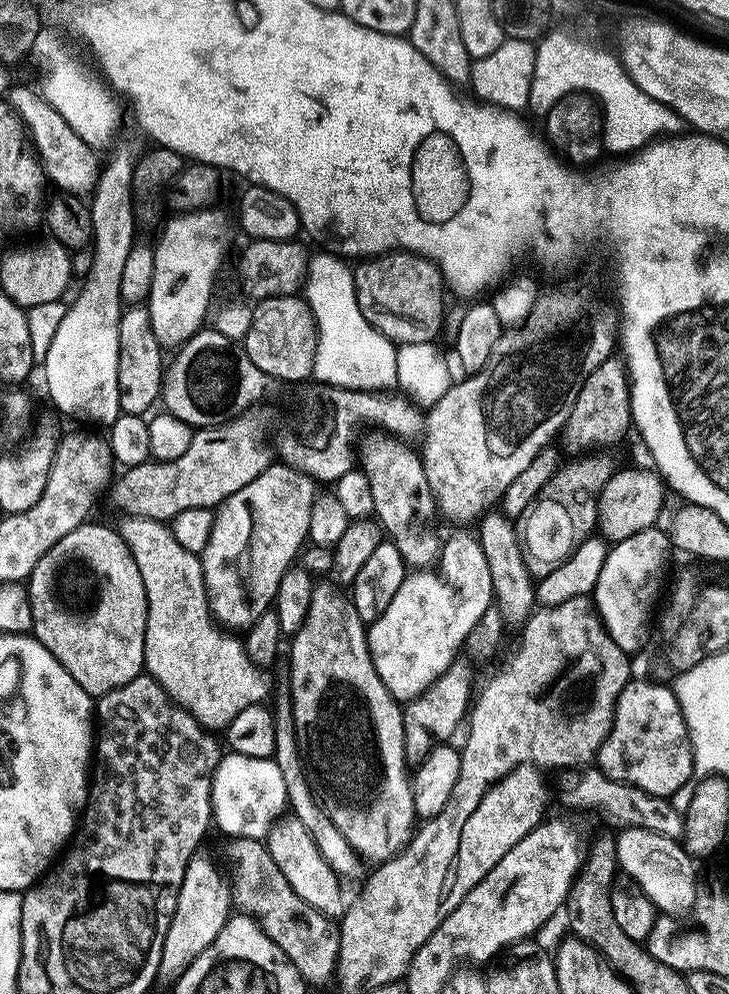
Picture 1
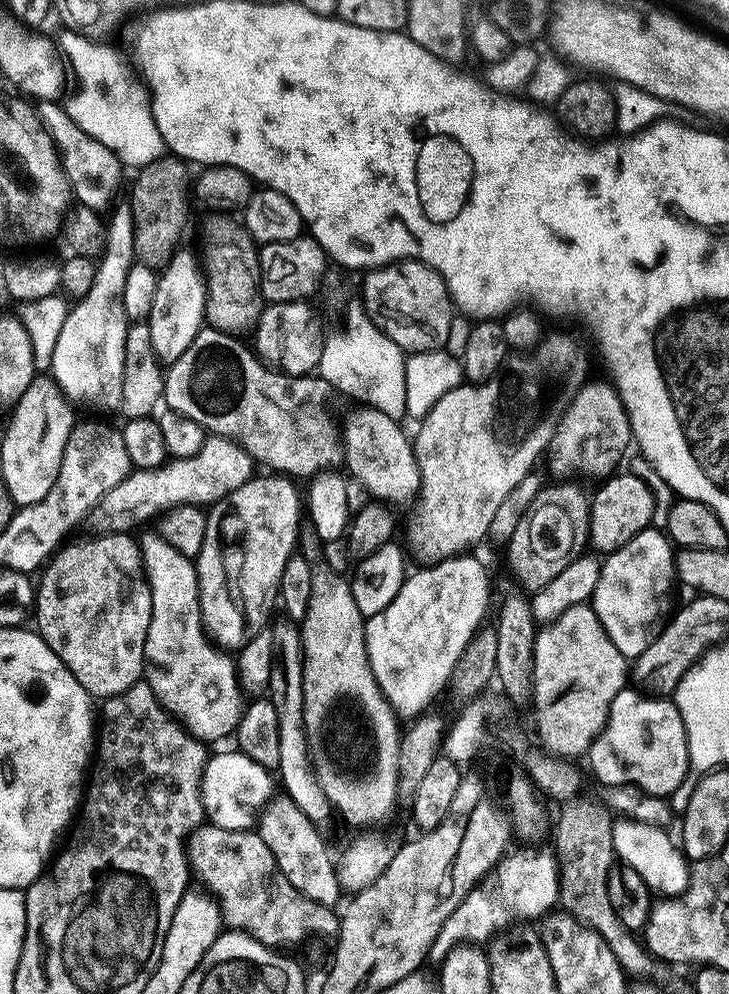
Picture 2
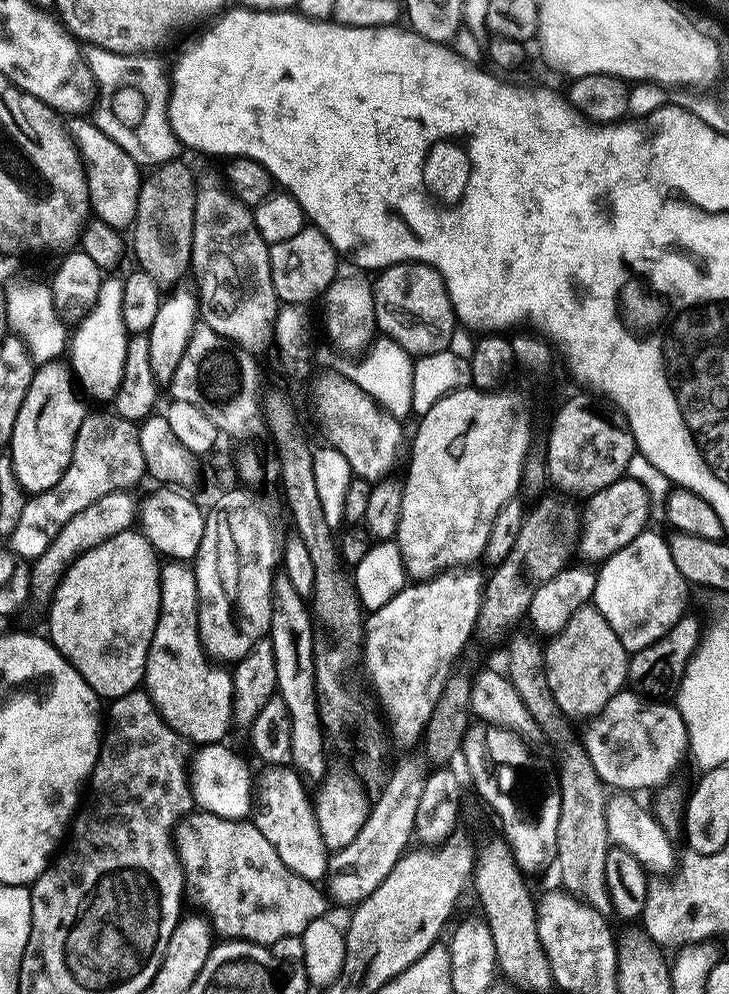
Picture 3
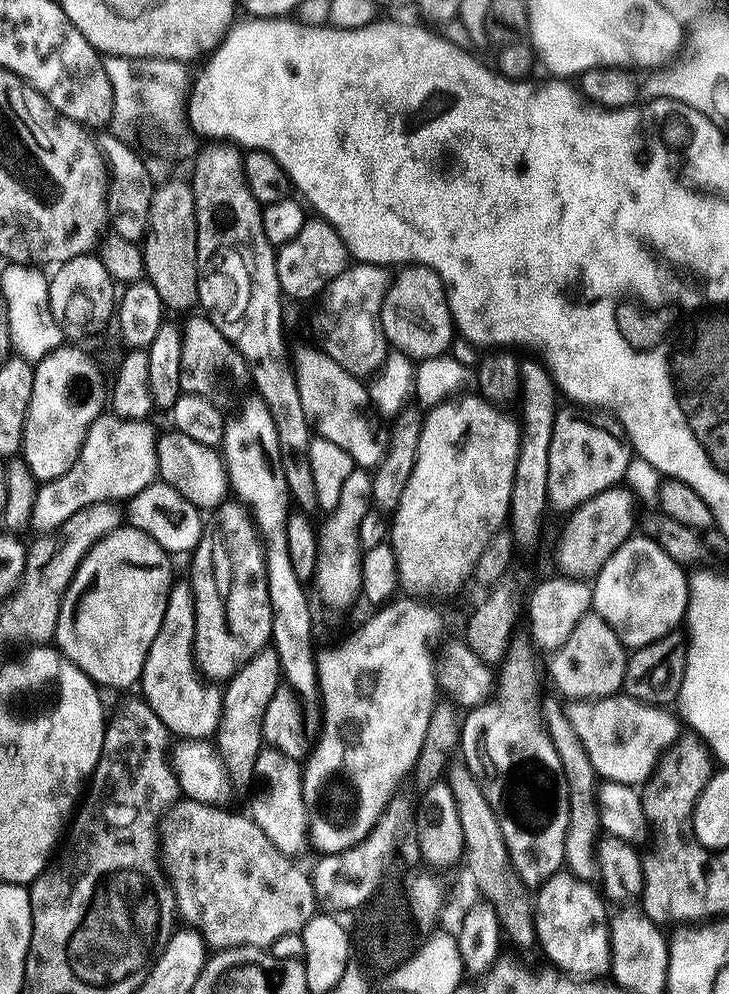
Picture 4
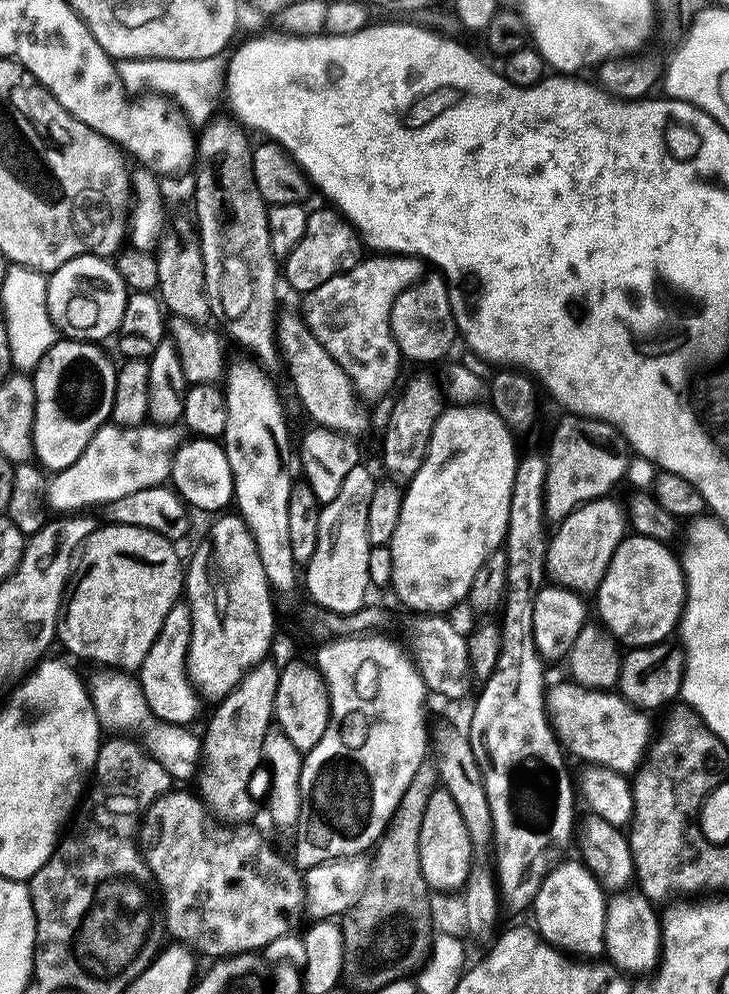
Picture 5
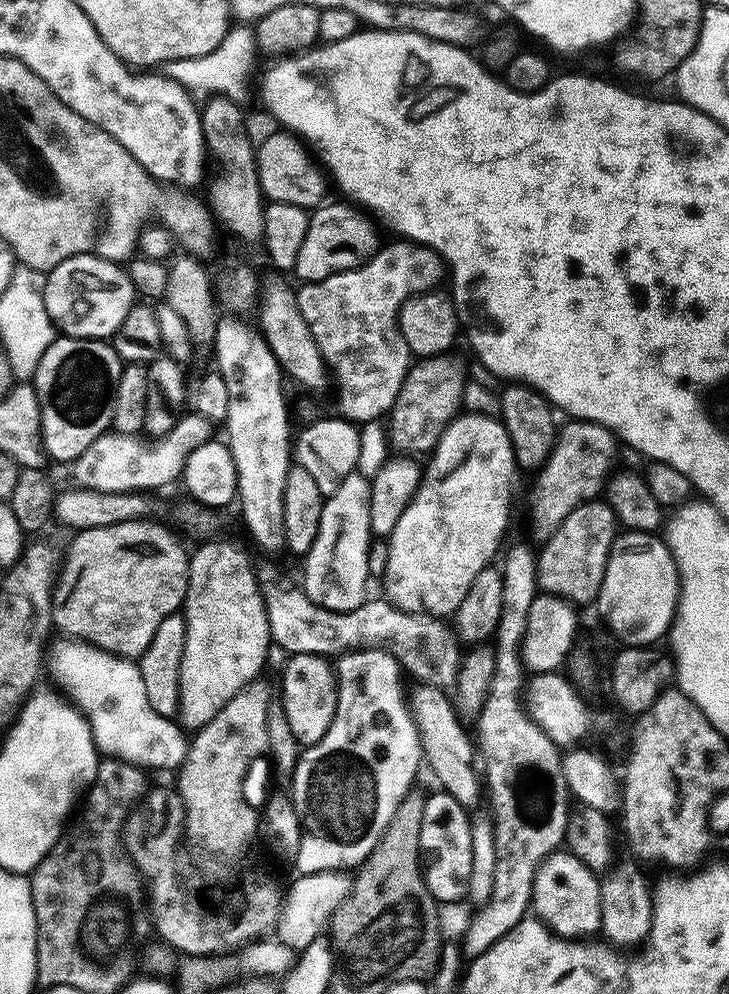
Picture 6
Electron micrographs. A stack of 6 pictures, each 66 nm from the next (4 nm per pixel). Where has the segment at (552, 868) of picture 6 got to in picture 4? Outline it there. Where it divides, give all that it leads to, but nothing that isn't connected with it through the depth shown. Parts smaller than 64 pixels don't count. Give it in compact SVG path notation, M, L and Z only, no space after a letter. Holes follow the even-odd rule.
M561 870L535 893L534 937L541 950L554 960L557 969L578 978L594 978L607 973L612 959L612 947L608 941L610 916L604 913L605 901L601 893L592 887L589 881Z

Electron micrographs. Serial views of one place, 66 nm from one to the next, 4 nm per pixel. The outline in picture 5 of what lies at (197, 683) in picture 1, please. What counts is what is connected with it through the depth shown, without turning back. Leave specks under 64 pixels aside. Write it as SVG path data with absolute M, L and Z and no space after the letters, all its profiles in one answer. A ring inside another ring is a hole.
M187 603L175 604L170 614L166 614L166 622L162 622L162 630L158 630L158 638L154 638L154 646L150 646L146 658L138 669L140 692L146 698L157 721L165 724L188 726L196 714L198 696L188 679L187 670L191 633L192 616L188 612Z

